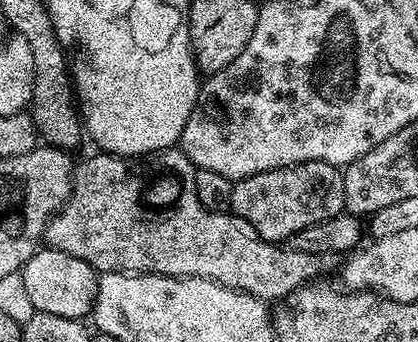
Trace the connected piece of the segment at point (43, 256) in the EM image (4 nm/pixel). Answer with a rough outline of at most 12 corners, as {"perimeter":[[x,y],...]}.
{"perimeter":[[51,246],[20,272],[33,309],[83,321],[100,276]]}

